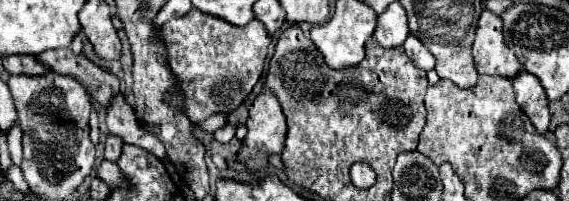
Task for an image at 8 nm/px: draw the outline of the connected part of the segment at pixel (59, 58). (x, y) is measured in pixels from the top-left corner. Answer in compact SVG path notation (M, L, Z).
M71 49L45 51L37 57L37 61L51 67L59 75L75 77L105 109L109 107L113 95L119 95L119 79L115 73L95 65L85 55L73 55Z

